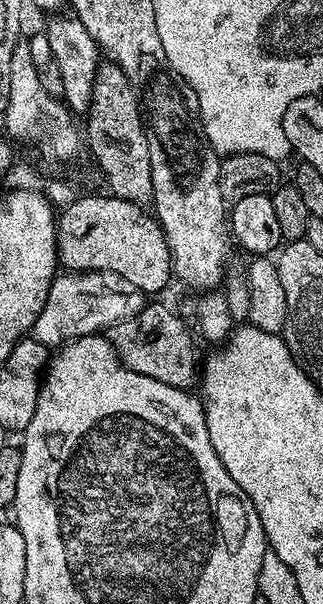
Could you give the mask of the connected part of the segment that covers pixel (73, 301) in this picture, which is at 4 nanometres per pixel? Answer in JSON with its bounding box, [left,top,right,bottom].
[33,270,144,350]

